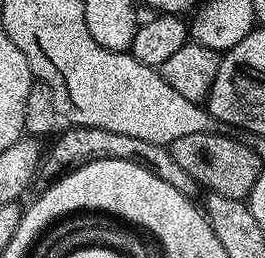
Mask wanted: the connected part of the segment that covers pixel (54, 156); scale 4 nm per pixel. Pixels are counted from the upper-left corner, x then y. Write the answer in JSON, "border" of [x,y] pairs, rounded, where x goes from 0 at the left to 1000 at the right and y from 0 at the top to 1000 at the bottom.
{"border":[[[264,488],[253,500],[253,512],[223,508],[185,547],[192,558],[170,562],[158,612],[143,624],[136,671],[147,702],[158,694],[158,705],[200,705],[223,682],[260,667],[268,651],[298,651],[351,620],[464,620],[468,628],[513,628],[513,643],[543,643],[562,667],[589,674],[589,690],[619,690],[619,705],[634,705],[634,721],[664,721],[664,736],[679,736],[679,752],[713,764],[736,756],[740,717],[725,674],[709,674],[657,624],[630,562],[543,550],[543,535],[494,535],[487,519],[438,519],[438,504],[298,496],[291,488]]]}

